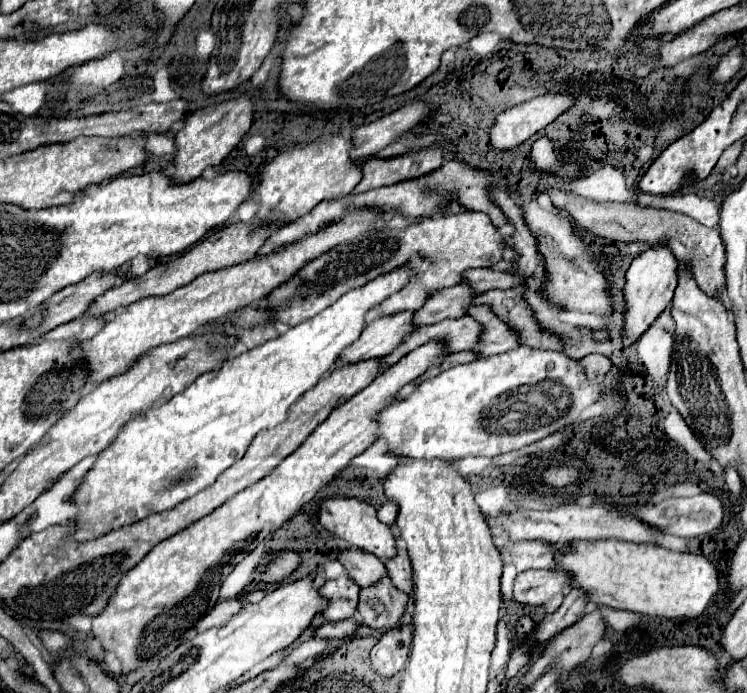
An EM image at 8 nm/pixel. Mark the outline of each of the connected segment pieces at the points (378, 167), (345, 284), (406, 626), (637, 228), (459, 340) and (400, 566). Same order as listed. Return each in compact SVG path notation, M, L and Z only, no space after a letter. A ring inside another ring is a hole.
M439 148L411 152L391 160L367 160L367 164L363 164L363 180L355 186L353 194L391 186L399 180L413 180L415 176L425 176L427 172L441 168L441 164L443 152Z
M457 212L457 214L449 214L449 216L431 216L431 218L423 218L419 224L407 226L405 230L383 228L383 230L377 230L377 232L373 232L369 236L357 236L351 242L343 242L343 244L331 248L323 256L307 262L297 272L297 276L289 278L283 286L277 286L273 292L269 292L269 296L265 300L267 300L267 308L279 308L279 320L275 320L275 322L283 322L287 326L295 326L295 324L301 324L303 320L315 316L319 310L331 306L335 300L339 300L349 290L359 288L359 286L367 284L369 280L375 280L377 276L387 274L391 270L407 264L413 254L419 254L421 258L431 260L431 264L427 266L427 270L421 276L415 276L415 280L407 282L399 292L391 294L387 300L383 300L379 306L373 308L381 316L393 316L393 312L405 312L405 310L421 308L421 304L423 304L423 300L427 300L429 292L443 290L443 288L449 288L449 286L455 286L455 284L463 282L463 272L467 268L487 268L487 266L499 262L501 260L501 252L503 252L501 236L499 236L497 228L491 224L487 214L483 214L483 212Z
M407 610L403 616L403 622L399 622L399 628L391 628L391 630L383 632L379 642L373 646L373 650L371 650L373 668L381 676L393 676L399 670L403 670L403 666L409 658L411 640L413 640L411 614Z
M545 190L549 194L551 204L563 212L569 214L569 218L575 222L575 226L587 230L589 234L609 238L609 240L619 240L619 242L647 242L649 246L659 246L665 244L669 250L675 254L677 260L683 260L685 264L693 266L695 280L703 292L709 296L723 296L725 290L725 248L721 242L719 232L713 228L705 228L697 220L671 212L671 210L657 210L651 206L639 206L633 202L597 202L597 200L587 200L569 192L561 190Z
M463 316L463 318L457 318L457 320L443 320L443 322L439 322L439 324L433 324L433 326L421 326L421 328L417 328L413 334L409 334L391 354L387 354L387 356L381 358L381 362L379 362L379 372L385 372L385 370L391 368L393 364L397 364L403 356L407 356L409 352L413 352L415 348L419 348L419 346L423 346L423 344L427 344L427 342L431 342L431 340L437 340L437 342L441 342L441 344L445 346L445 352L455 352L455 354L447 354L443 362L439 362L439 364L427 368L425 374L427 374L429 378L433 378L433 376L437 376L437 374L441 374L443 370L447 370L447 368L453 368L453 366L457 366L457 364L475 360L477 356L471 352L471 348L477 346L479 334L481 334L479 324L477 324L473 318L469 318L469 316ZM461 350L467 350L467 352L461 352Z
M399 540L397 542L397 554L391 560L385 560L387 564L387 574L391 576L393 584L401 590L401 592L411 592L413 590L413 570L411 570L411 560L407 556L407 548L405 544Z

